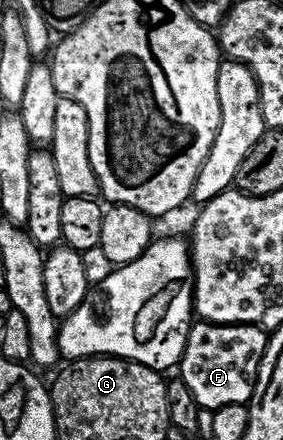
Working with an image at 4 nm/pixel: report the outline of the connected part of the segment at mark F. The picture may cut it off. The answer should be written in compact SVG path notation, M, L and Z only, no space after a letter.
M197 320L190 325L189 335L185 341L185 351L181 354L179 363L179 376L183 380L183 384L187 384L187 388L191 388L191 396L195 396L198 407L207 408L206 411L212 412L221 409L222 406L239 406L248 403L254 397L253 385L257 382L257 369L261 366L261 357L265 354L265 336L266 331L257 325L229 325L227 323L215 323Z

